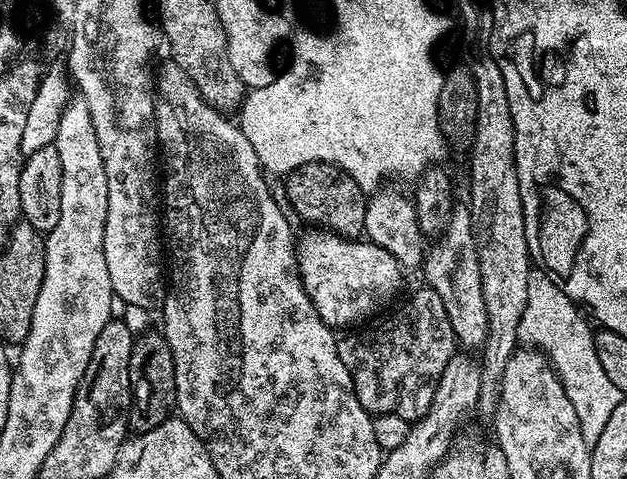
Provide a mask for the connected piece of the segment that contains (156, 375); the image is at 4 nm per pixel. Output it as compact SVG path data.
M147 329L132 340L130 353L130 381L132 382L132 409L128 425L133 432L139 433L162 425L173 414L176 405L176 374L174 357L166 337L159 330Z

